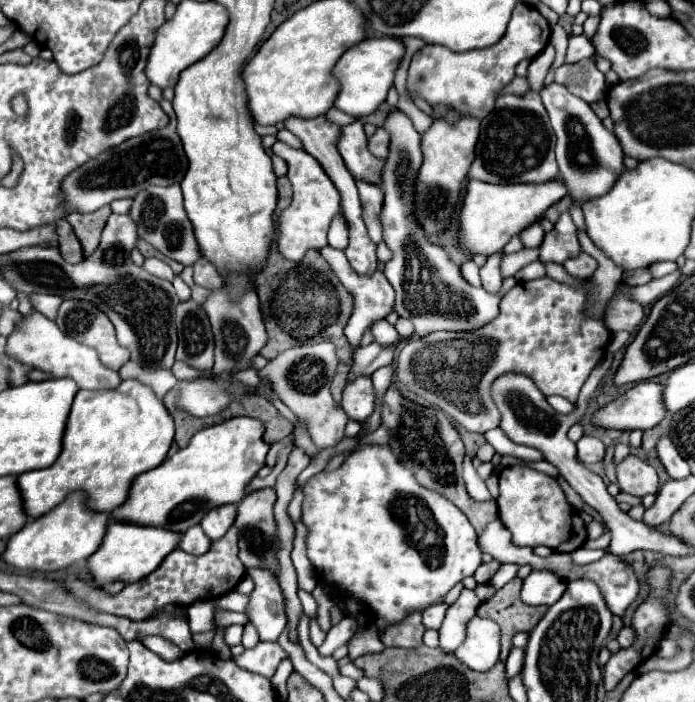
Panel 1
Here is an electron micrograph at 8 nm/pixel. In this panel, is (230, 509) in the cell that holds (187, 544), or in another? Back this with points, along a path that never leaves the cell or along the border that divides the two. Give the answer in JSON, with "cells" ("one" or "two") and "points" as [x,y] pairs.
{"cells":"two","points":[[200,524],[202,525],[204,532],[206,532],[208,538],[210,538],[212,542]]}

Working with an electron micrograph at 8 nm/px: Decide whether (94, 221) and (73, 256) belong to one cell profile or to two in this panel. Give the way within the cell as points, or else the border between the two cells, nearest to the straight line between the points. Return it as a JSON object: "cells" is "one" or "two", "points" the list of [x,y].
{"cells":"two","points":[[65,217],[72,225],[78,240],[82,243],[85,257]]}

